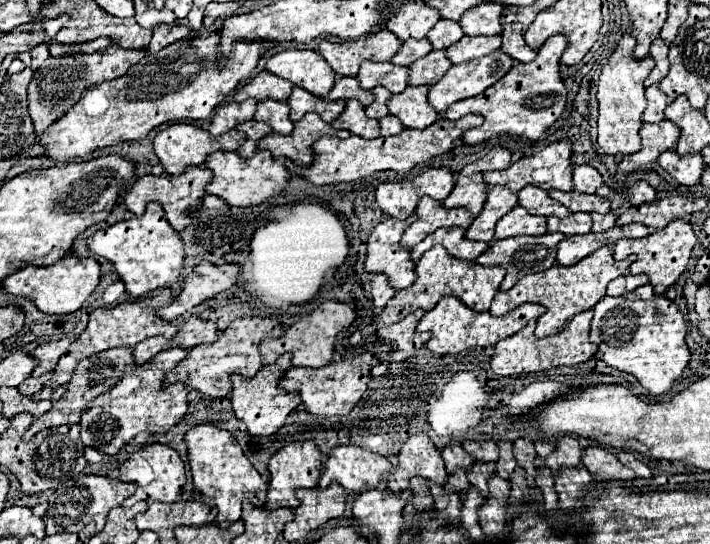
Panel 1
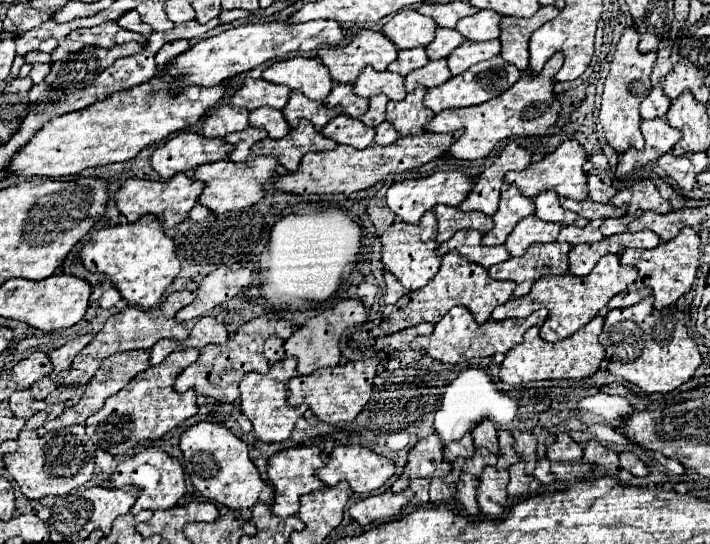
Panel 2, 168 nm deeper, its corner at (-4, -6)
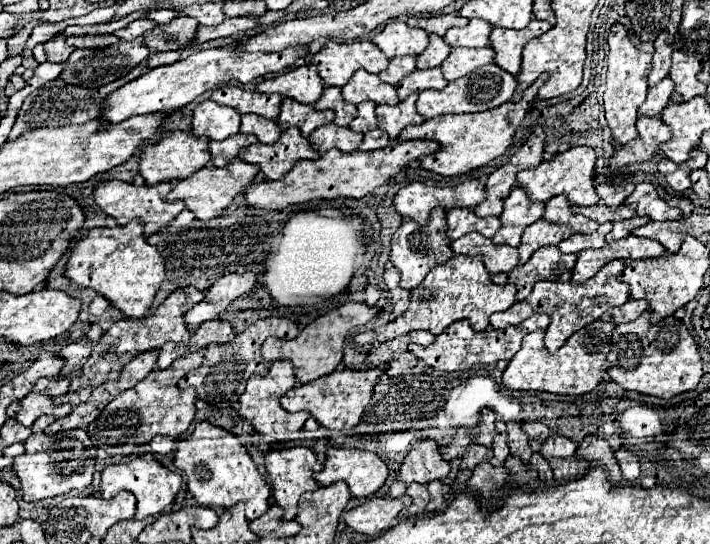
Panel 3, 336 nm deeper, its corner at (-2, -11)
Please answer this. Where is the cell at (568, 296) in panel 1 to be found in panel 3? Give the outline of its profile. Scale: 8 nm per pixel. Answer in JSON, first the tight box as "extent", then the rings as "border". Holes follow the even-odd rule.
{"extent":[491,261,629,353],"border":[[[611,261],[599,269],[595,277],[585,283],[555,283],[555,281],[537,281],[531,295],[525,301],[517,301],[503,313],[491,315],[491,325],[495,329],[507,329],[511,325],[519,325],[533,313],[547,313],[551,317],[551,325],[547,327],[545,347],[549,353],[555,353],[575,331],[583,329],[585,325],[597,321],[607,309],[619,307],[629,299],[629,285],[619,281],[617,275],[625,269],[623,261]]]}

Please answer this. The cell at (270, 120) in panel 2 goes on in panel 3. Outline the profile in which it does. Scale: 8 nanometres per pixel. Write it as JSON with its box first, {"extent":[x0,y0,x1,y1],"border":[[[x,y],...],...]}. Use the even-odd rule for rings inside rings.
{"extent":[241,115,281,143],"border":[[[241,115],[241,133],[253,133],[261,143],[275,143],[281,135],[281,129],[275,121],[269,121],[259,115]]]}

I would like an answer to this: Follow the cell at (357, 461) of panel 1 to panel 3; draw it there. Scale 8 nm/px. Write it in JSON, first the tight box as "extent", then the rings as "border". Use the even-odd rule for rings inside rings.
{"extent":[315,449,387,497],"border":[[[329,449],[325,469],[315,475],[321,485],[345,481],[353,497],[369,497],[387,479],[387,465],[371,451]]]}

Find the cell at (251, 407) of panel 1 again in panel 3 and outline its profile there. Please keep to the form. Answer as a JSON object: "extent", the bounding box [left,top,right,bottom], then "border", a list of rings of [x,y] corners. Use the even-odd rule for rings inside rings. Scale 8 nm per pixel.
{"extent":[239,361,309,441],"border":[[[275,361],[271,363],[271,369],[265,377],[253,375],[247,381],[245,393],[239,397],[239,415],[247,419],[257,433],[265,435],[271,441],[281,441],[287,433],[303,429],[303,423],[309,419],[309,413],[289,413],[279,405],[279,399],[297,385],[297,379],[293,375],[293,365],[289,361]]]}

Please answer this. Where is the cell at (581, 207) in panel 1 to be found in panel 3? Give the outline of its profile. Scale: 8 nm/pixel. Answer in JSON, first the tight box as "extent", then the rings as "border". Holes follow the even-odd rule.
{"extent":[573,203,635,223],"border":[[[603,203],[593,205],[593,207],[577,207],[573,205],[573,213],[581,213],[597,223],[615,223],[615,221],[623,221],[635,215],[635,205],[621,205],[621,207],[607,207]]]}

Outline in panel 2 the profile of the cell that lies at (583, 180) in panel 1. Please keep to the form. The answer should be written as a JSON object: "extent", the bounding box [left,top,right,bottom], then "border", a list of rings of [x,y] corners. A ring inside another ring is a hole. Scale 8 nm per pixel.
{"extent":[587,176,615,202],"border":[[[597,176],[587,178],[587,188],[589,188],[589,198],[595,202],[609,202],[609,198],[615,194],[615,190],[603,184]]]}

